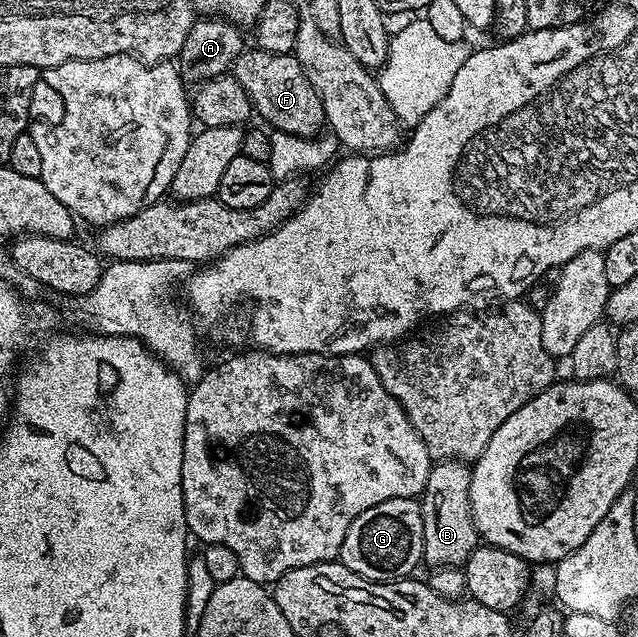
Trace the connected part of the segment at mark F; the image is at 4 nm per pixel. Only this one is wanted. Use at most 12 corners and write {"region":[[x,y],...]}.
{"region":[[257,46],[232,75],[271,129],[317,137],[320,94],[291,53]]}

